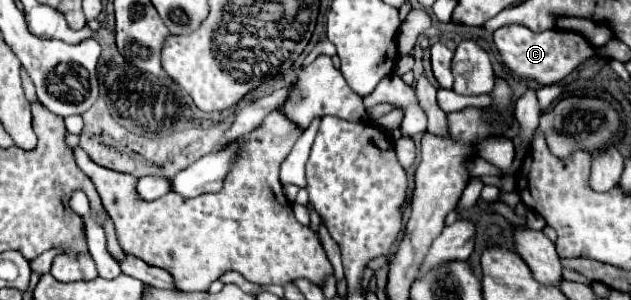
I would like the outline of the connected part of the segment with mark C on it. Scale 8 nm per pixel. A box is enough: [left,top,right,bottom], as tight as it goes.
[493,24,595,84]

